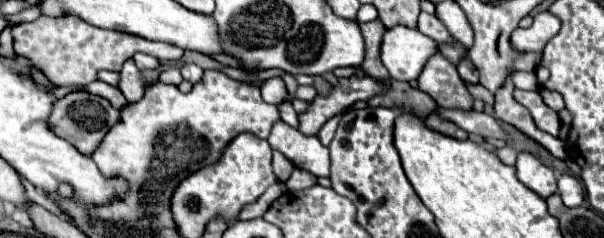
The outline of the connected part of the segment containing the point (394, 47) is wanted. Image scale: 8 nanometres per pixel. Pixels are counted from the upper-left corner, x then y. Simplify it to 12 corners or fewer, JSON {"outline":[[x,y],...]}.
{"outline":[[399,25],[381,39],[381,61],[393,79],[413,81],[437,43]]}

